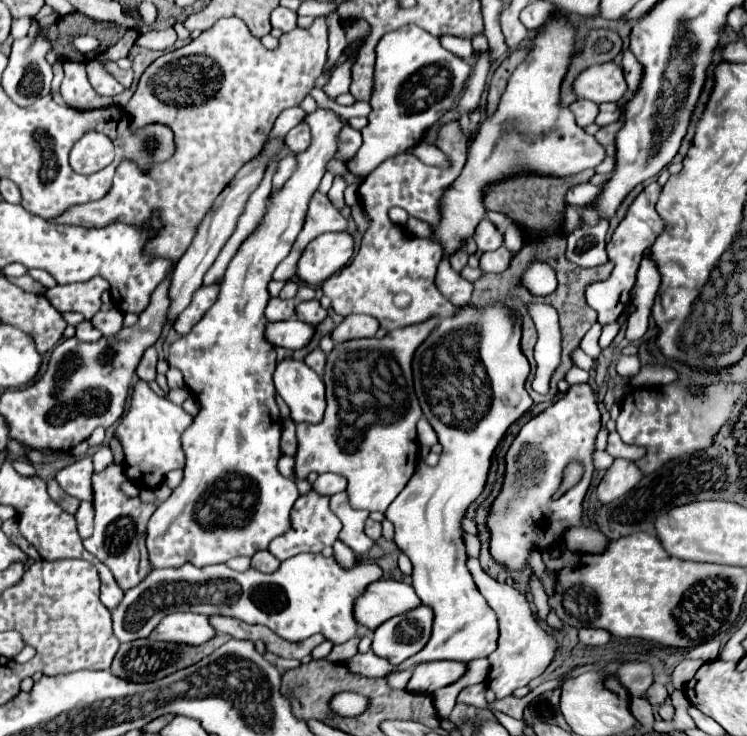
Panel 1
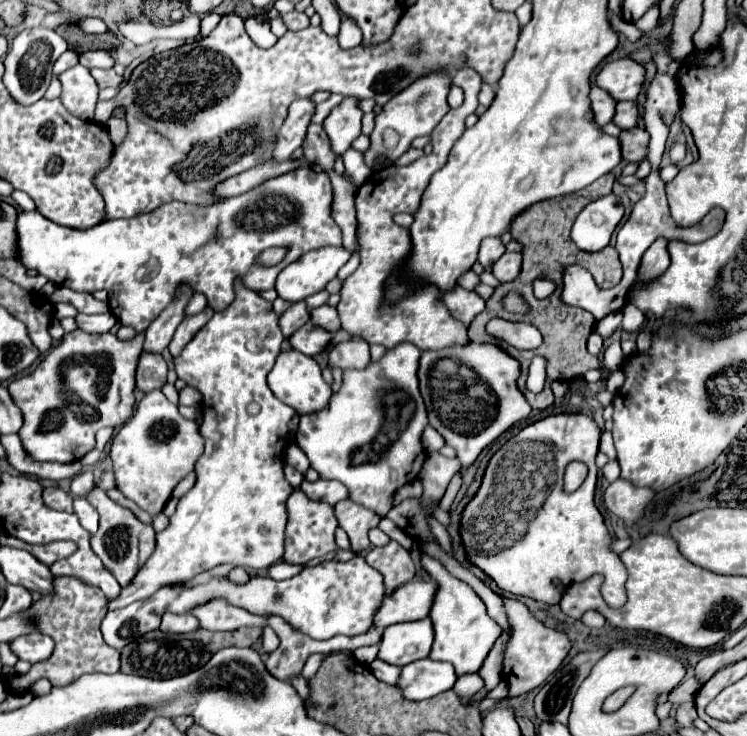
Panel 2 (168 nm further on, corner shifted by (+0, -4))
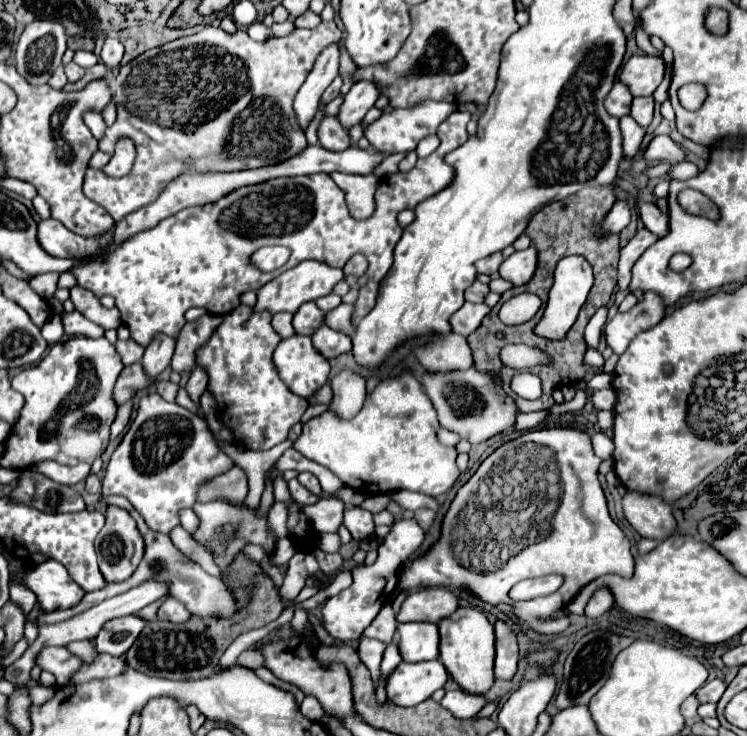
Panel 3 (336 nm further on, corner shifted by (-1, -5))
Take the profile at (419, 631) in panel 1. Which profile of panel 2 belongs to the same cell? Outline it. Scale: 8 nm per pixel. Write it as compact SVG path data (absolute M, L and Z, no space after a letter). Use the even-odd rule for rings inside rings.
M428 617L410 623L396 623L384 629L378 657L386 663L404 667L412 661L428 657L432 641L434 631Z

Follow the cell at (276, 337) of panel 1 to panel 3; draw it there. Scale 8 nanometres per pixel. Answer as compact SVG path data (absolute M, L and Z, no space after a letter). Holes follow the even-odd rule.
M327 326L317 328L317 332L313 332L311 340L313 340L315 350L325 358L335 358L335 356L351 350L351 338L343 332L331 330Z

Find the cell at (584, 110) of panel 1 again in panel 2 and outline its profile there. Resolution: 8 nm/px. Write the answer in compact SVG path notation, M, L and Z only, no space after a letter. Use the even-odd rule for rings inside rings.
M592 87L590 91L590 99L592 99L592 111L594 111L594 121L604 127L606 123L612 121L612 115L616 113L616 99L612 99L608 95L608 91L600 89L600 87Z

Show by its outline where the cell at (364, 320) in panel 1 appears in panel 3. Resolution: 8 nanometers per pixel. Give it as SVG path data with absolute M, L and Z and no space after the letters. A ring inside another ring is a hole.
M343 368L337 376L331 378L333 386L333 400L331 400L331 410L337 412L339 416L353 418L365 400L365 376Z

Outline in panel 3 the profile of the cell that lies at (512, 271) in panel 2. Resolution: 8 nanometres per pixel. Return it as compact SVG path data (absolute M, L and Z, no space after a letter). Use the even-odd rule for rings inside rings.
M531 246L523 252L513 252L509 258L505 258L505 262L499 268L499 274L513 286L521 286L531 280L535 266L537 266L537 252Z

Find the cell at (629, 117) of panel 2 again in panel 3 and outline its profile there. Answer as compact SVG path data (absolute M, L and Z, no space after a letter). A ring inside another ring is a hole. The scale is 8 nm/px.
M647 96L647 98L633 98L631 118L641 128L647 128L651 124L651 120L653 120L653 98L651 96Z

